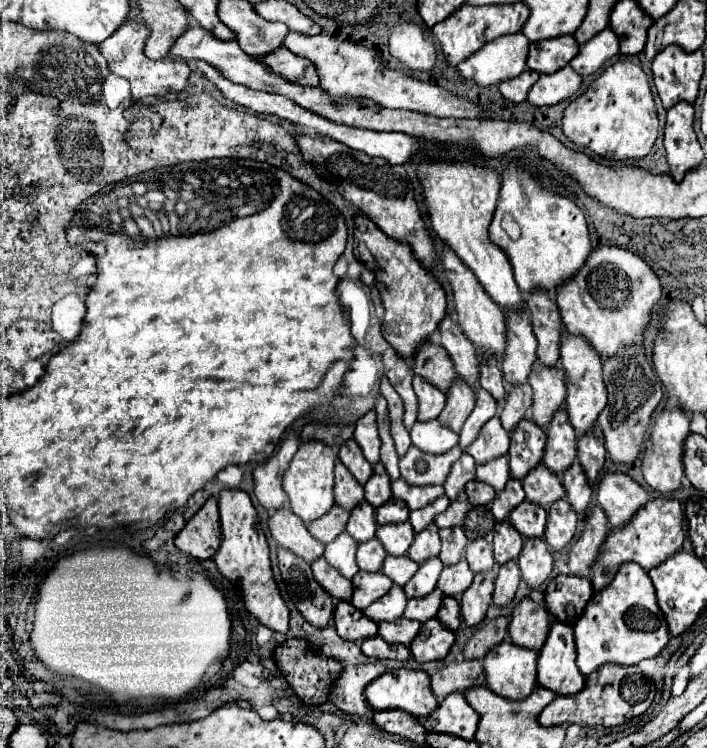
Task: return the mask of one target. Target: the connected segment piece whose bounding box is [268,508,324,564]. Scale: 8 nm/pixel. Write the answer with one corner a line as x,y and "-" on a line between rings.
282,508
270,516
270,534
272,538
282,546
294,552
296,556
302,556
308,564
322,558
324,544
314,540
306,528
306,524
290,510

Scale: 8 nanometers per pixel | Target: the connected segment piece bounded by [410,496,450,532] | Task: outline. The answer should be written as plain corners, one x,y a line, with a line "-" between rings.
442,496
438,500
434,500
432,504
428,504
426,508
420,508
420,510
410,512
410,524
412,524
414,532
422,532
428,524
432,524
434,518
448,508
448,504
450,504
450,500
446,496

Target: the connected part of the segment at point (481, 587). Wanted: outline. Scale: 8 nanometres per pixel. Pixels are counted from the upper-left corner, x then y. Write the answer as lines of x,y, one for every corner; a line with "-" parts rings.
494,572
474,574
472,586
464,592
460,608
462,608
462,620
468,628
478,626
486,618
486,610
492,604
494,578
496,578

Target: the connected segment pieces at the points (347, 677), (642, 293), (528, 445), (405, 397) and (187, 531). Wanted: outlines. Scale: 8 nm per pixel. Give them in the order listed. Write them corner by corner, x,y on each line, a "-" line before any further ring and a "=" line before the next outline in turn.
364,664
364,666
346,666
340,678
334,682
330,692
330,700
346,714
352,716
370,716
374,714
372,706
368,704
364,690
366,686
386,672
384,664
=
604,246
590,254
576,278
558,288
556,298
566,330
584,338
606,360
624,348
642,344
654,308
662,300
662,284
642,258
616,246
=
522,420
510,438
510,474
514,480
522,480
532,468
542,464
546,446
546,432
530,420
=
388,348
382,356
382,364
384,364
384,374
388,376
390,384
394,386
394,390
400,394
402,402
404,402
404,408
406,408
406,414
404,414
404,426
406,430
410,430
416,422
416,410
418,410
418,398
412,390
412,378
414,378
414,372
412,372
412,366
402,360
392,348
=
212,496
208,502
186,522
186,526
176,536
174,544
194,558
212,558
220,546
220,518
218,500

